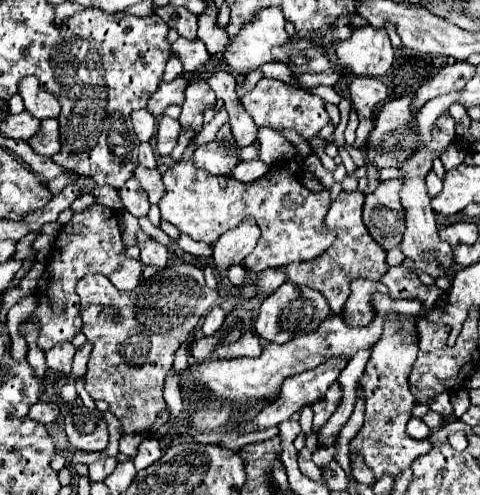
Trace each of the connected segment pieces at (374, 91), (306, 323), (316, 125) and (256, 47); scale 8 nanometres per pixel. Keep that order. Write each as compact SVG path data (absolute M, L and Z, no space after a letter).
M350 73L350 99L352 107L360 115L360 125L356 129L356 143L354 147L364 149L364 143L368 141L368 133L372 131L372 113L374 109L386 101L388 91L386 85L380 79L374 77L360 77Z
M284 283L284 287L278 287L274 293L270 293L262 301L260 313L254 321L254 329L264 341L286 343L288 339L294 339L296 335L306 335L314 331L328 315L330 315L328 301L316 289L300 287L294 283Z
M262 77L258 81L258 85L248 95L244 95L242 105L258 127L292 129L304 139L316 137L322 131L322 127L330 121L330 117L324 109L324 105L326 105L324 99L320 99L318 95L312 95L306 89L300 89L296 85L290 85L290 83L284 83L284 81L278 81L278 79Z
M280 7L262 9L262 11L256 15L254 21L246 23L246 25L242 27L242 31L240 31L234 39L230 39L228 49L222 51L222 53L218 53L218 55L212 55L212 59L208 61L208 65L202 67L200 71L214 71L220 63L224 63L224 65L230 67L230 73L236 73L236 75L242 73L242 75L246 75L246 73L254 71L256 67L260 67L262 63L272 61L272 47L274 47L274 45L284 45L284 43L292 41L292 37L284 31L284 23L286 23L286 21L284 21L284 15L282 15Z

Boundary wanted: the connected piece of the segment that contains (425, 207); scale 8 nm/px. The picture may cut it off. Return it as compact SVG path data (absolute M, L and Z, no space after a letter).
M448 113L442 115L436 121L436 125L432 127L432 141L426 147L418 147L416 153L408 161L404 161L400 165L400 169L406 171L406 177L402 179L404 187L400 191L400 199L402 199L402 205L406 209L406 231L404 231L404 239L402 239L402 253L408 259L414 261L416 273L428 273L434 279L442 277L446 273L446 269L450 267L450 263L452 263L452 247L448 243L440 241L440 237L438 237L436 213L430 207L430 197L428 197L428 191L426 191L426 185L424 185L424 177L432 169L432 161L436 157L440 157L450 145L454 145L454 141L456 141L454 127L456 127L454 119Z

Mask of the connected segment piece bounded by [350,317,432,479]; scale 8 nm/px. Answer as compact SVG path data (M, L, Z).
M388 317L384 321L384 333L380 341L372 347L370 361L360 379L360 389L364 393L364 425L350 441L350 455L362 455L366 465L374 471L374 477L382 475L398 477L404 469L412 465L412 461L432 449L428 439L412 439L406 433L406 417L408 409L414 407L414 397L408 389L408 375L416 361L418 339L414 321L400 323L396 317Z

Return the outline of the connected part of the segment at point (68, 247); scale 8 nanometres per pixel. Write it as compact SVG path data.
M92 205L82 213L74 213L72 221L62 227L60 235L52 245L50 259L46 263L44 275L38 279L38 305L30 315L32 321L38 321L38 347L42 351L52 349L56 343L72 341L76 331L82 327L80 319L80 301L76 295L76 281L88 273L106 275L118 289L134 289L142 277L142 263L128 259L124 255L124 243L120 233L120 223L116 211L104 205Z

